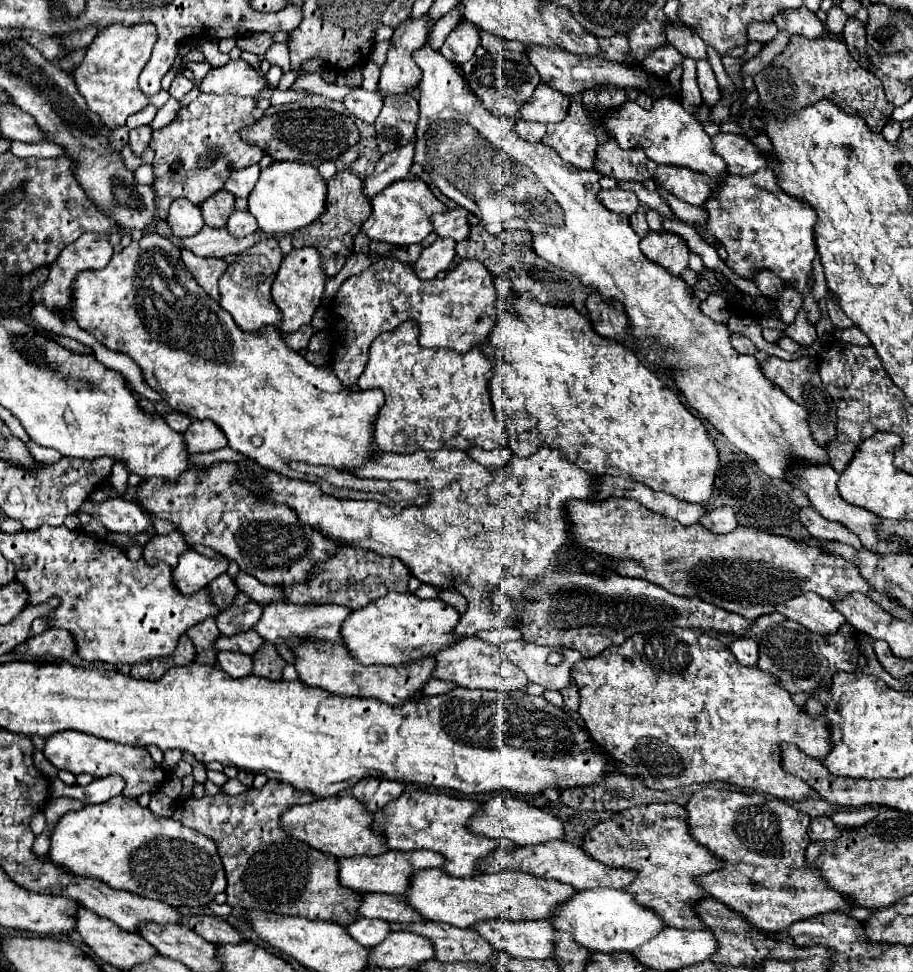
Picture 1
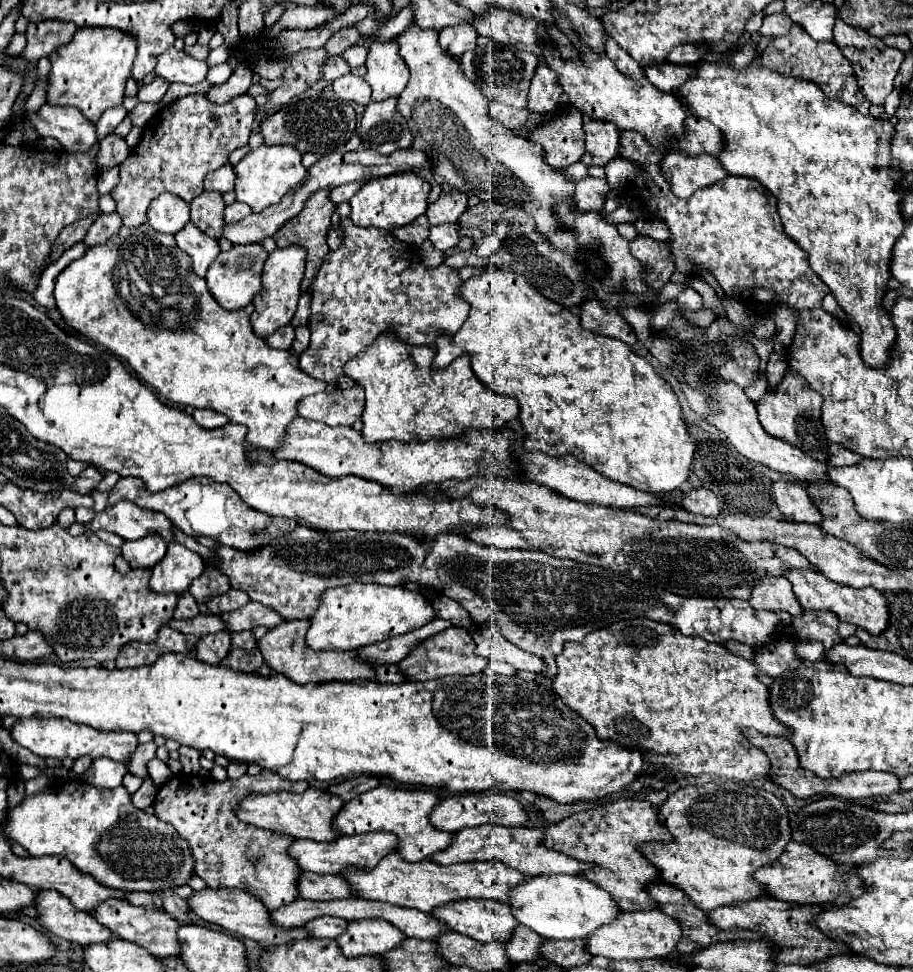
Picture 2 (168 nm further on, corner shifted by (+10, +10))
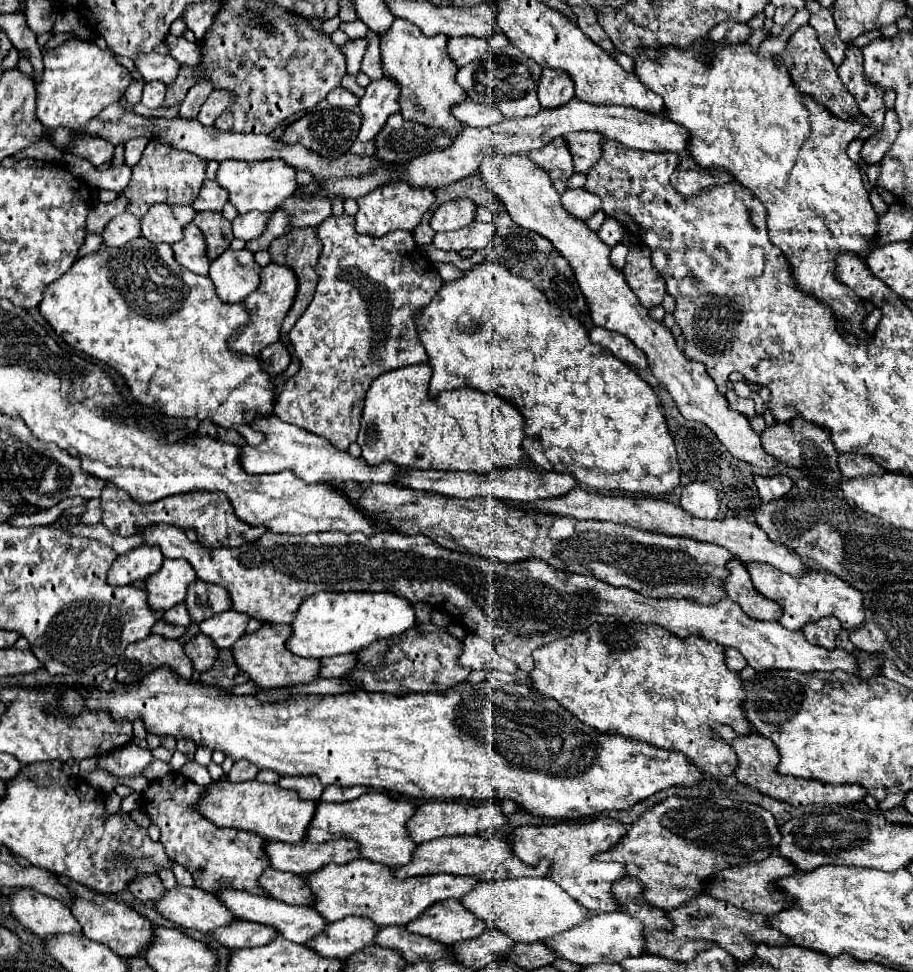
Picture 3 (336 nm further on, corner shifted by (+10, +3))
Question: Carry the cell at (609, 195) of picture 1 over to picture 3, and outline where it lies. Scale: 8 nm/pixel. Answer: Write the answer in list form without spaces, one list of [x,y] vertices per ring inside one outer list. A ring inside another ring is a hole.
[[[586,189],[564,191],[560,197],[560,203],[570,215],[574,215],[576,219],[582,219],[582,221],[600,209],[600,199],[594,197],[594,193],[586,191]]]

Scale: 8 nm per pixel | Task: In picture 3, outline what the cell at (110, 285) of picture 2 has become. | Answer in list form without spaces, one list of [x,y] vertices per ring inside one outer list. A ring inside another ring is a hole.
[[[136,237],[134,241],[126,243],[124,247],[108,247],[102,245],[96,253],[84,255],[80,257],[72,269],[60,277],[58,281],[54,281],[54,285],[44,289],[44,299],[40,303],[40,315],[50,323],[50,327],[54,329],[54,333],[68,343],[70,347],[74,347],[76,351],[82,351],[102,363],[106,363],[108,367],[112,367],[118,375],[122,375],[126,387],[130,389],[130,395],[134,399],[134,403],[152,409],[154,413],[168,417],[168,419],[190,419],[196,417],[198,421],[212,421],[218,427],[226,427],[226,429],[236,429],[240,431],[240,435],[246,439],[248,445],[258,445],[258,441],[262,441],[262,433],[254,433],[254,429],[250,429],[250,425],[246,421],[242,421],[242,411],[246,409],[258,409],[258,415],[270,415],[272,413],[272,399],[274,399],[274,385],[270,381],[270,377],[266,377],[266,373],[262,373],[260,367],[260,359],[258,357],[246,357],[246,355],[236,355],[228,349],[228,337],[234,333],[234,329],[238,329],[240,325],[248,323],[248,313],[246,307],[242,303],[222,303],[218,299],[218,295],[214,293],[214,283],[210,281],[210,277],[204,275],[196,275],[190,273],[186,269],[182,269],[182,265],[178,265],[174,261],[172,255],[172,247],[170,245],[150,245],[150,241],[146,241],[146,237]]]

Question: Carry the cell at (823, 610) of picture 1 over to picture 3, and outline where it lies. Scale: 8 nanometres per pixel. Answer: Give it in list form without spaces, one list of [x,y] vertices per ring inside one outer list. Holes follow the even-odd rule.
[[[728,561],[726,563],[730,575],[724,579],[724,589],[728,597],[742,607],[742,611],[752,619],[762,621],[778,621],[780,619],[780,607],[776,601],[768,601],[762,597],[752,585],[750,575],[746,573],[744,563],[740,561]]]

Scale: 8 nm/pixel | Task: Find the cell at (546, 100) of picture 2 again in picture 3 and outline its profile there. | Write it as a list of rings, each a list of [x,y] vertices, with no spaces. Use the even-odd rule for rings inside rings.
[[[542,69],[540,85],[538,85],[538,99],[544,109],[554,109],[564,105],[574,97],[574,81],[566,71],[558,69]]]

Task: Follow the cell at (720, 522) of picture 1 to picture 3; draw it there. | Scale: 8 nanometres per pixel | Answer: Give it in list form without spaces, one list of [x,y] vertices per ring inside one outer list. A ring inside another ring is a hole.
[[[708,483],[686,485],[682,495],[680,495],[680,505],[692,517],[700,517],[700,519],[716,519],[718,509],[720,509],[716,489]]]

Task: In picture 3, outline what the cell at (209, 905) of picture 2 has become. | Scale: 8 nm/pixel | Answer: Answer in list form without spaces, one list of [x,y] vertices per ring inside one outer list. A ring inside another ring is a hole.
[[[178,885],[174,889],[166,889],[164,895],[154,901],[154,909],[178,927],[198,929],[202,933],[210,933],[212,929],[234,921],[216,897],[198,887]]]

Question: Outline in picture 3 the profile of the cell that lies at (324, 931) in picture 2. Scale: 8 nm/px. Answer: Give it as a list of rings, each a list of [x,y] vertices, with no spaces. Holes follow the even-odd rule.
[[[222,887],[214,895],[226,905],[226,909],[236,919],[252,921],[252,923],[260,923],[260,925],[270,925],[278,931],[278,935],[282,935],[284,939],[288,939],[292,943],[306,943],[310,937],[318,935],[326,925],[326,921],[320,917],[320,913],[316,913],[312,907],[286,905],[282,901],[274,901],[270,897],[264,897],[264,895],[252,895],[248,891],[240,891],[240,889],[232,889],[232,887]]]

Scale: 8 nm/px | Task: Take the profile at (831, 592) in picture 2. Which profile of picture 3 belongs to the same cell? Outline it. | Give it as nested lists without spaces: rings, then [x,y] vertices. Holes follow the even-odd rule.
[[[748,563],[746,571],[752,579],[752,587],[758,589],[758,593],[772,601],[778,601],[778,605],[782,607],[782,617],[778,619],[778,623],[790,631],[798,631],[806,623],[818,621],[826,615],[836,615],[844,629],[854,629],[856,625],[862,625],[862,593],[846,585],[846,581],[838,581],[838,577],[834,577],[832,573],[810,569],[800,577],[790,577],[762,563]]]

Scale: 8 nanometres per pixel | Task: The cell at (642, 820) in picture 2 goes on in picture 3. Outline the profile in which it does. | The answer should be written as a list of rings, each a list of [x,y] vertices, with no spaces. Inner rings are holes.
[[[598,817],[588,823],[556,823],[556,825],[524,825],[510,831],[506,837],[512,853],[526,865],[536,865],[540,859],[550,861],[548,879],[562,885],[562,889],[580,905],[596,913],[614,913],[618,905],[610,901],[610,883],[618,877],[624,877],[624,865],[618,863],[598,863],[594,861],[596,853],[604,853],[626,833],[626,827],[610,817]]]

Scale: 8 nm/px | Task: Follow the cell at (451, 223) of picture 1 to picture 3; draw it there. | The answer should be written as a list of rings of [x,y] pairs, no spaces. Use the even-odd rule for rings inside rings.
[[[470,199],[448,201],[434,211],[430,219],[430,227],[434,231],[454,231],[454,229],[470,225],[474,221],[474,215],[476,215],[474,201]]]

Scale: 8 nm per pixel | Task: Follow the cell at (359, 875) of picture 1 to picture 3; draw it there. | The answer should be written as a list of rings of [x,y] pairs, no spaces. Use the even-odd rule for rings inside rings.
[[[348,839],[324,843],[278,843],[266,841],[264,853],[270,857],[270,867],[290,871],[294,875],[308,875],[328,863],[350,863],[358,859],[358,845]]]

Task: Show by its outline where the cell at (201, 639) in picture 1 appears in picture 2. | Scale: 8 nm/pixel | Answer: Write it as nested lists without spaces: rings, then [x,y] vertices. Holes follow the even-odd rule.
[[[182,592],[178,598],[178,606],[174,610],[174,618],[176,620],[190,620],[190,618],[196,618],[198,614],[200,614],[200,610],[198,610],[196,600],[188,592]]]

